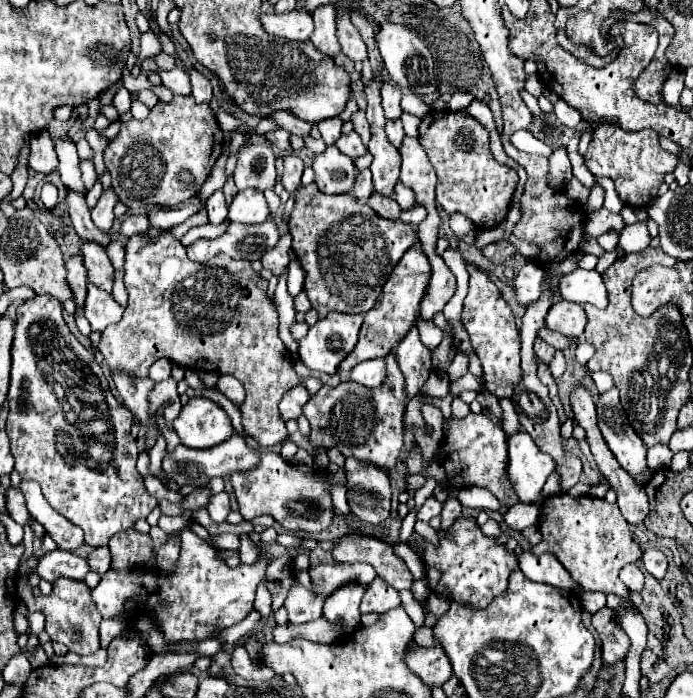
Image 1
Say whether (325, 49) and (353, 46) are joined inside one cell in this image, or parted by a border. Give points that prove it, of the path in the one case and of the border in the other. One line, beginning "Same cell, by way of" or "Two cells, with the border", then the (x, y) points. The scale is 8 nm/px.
Two cells, with the border (338, 9), (336, 23), (337, 36), (338, 41), (341, 45), (341, 51)

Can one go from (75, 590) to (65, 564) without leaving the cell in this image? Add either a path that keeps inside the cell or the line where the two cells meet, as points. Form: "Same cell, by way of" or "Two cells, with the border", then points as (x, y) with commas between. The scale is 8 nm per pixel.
Two cells, with the border (52, 583), (56, 579), (59, 579), (60, 577), (67, 577), (70, 579), (75, 579), (76, 581), (84, 580)

